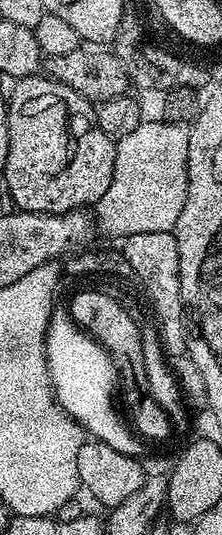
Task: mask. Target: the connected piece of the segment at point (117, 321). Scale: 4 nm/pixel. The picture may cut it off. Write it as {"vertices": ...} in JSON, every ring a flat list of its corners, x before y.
{"vertices":[[78,291,68,300,74,316,84,324,88,335,96,337,104,345,108,353,112,353,112,361,116,361,116,369,121,370,120,381,125,382,126,395,129,398,129,414,136,417,138,427,146,434,153,436,156,444,161,444,170,435,172,422,152,395,148,385,147,370,144,369,142,344,142,327,126,312,126,307,118,299,113,299,106,291]]}

